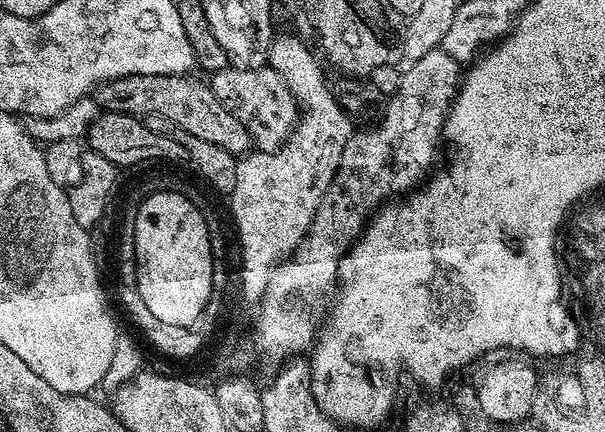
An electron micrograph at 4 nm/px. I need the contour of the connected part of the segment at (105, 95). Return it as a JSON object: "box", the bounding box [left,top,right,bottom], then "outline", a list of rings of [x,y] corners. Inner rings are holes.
{"box":[92,75,252,155],"outline":[[[126,75],[99,85],[92,96],[99,110],[107,113],[123,113],[143,119],[148,115],[160,115],[176,123],[180,131],[188,131],[188,135],[196,135],[196,139],[204,139],[204,143],[216,143],[216,147],[224,147],[224,151],[235,155],[251,152],[252,142],[244,123],[240,123],[240,119],[236,119],[220,99],[216,99],[205,80],[194,79],[190,75]]]}

